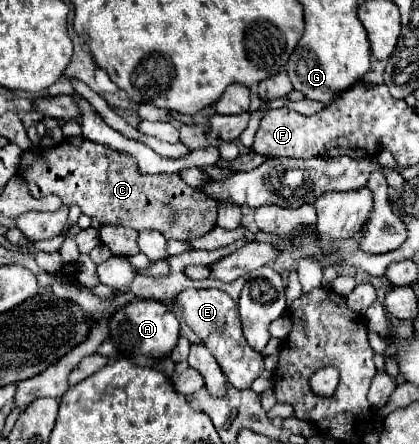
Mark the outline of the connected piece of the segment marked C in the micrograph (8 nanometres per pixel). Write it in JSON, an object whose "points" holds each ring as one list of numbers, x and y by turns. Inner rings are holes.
{"points":[[81,136,65,138,49,150,31,146,21,156,19,176,27,182,33,198,55,194,67,206,77,204,83,214,95,218,99,224,135,230,153,228,167,240,203,236,215,226,217,218,217,202,185,184,179,174,141,174,131,156,121,156,121,152],[171,216,177,218,173,224]]}

